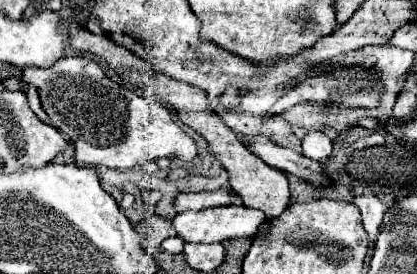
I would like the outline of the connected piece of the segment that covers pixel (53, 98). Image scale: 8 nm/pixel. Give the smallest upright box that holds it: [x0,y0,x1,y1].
[23,57,197,169]

